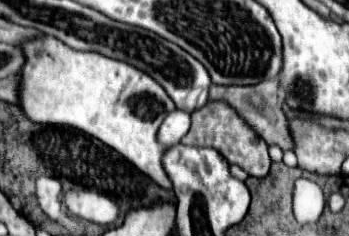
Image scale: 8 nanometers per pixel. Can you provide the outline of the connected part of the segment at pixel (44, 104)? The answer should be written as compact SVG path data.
M46 35L22 47L24 51L28 51L28 65L24 65L24 71L20 73L24 79L24 103L20 107L24 109L28 119L32 119L34 123L42 123L42 125L68 125L68 127L80 129L100 139L104 145L112 147L120 155L124 155L124 159L132 161L136 169L140 169L160 187L172 189L172 181L162 165L162 157L168 151L168 147L164 147L158 141L158 129L164 117L176 107L172 99L168 99L168 93L164 91L164 87L160 87L160 83L156 83L150 75L146 75L144 71L124 61L110 59L100 53L72 49L66 43L58 41L56 37Z

